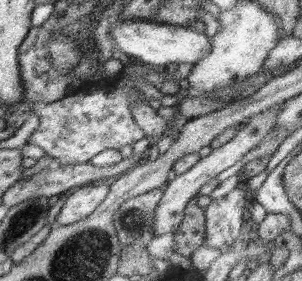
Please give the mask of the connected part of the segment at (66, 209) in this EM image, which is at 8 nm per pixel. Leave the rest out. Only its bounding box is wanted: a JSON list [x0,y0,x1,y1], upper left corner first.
[56,182,109,226]

